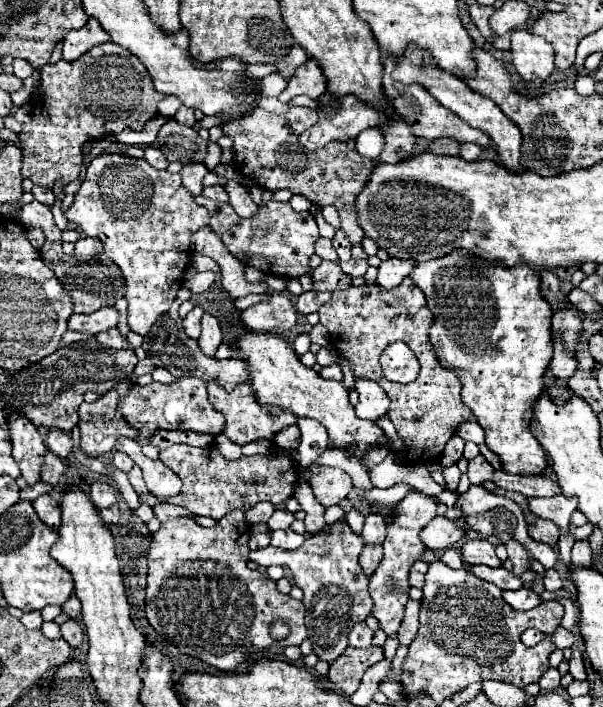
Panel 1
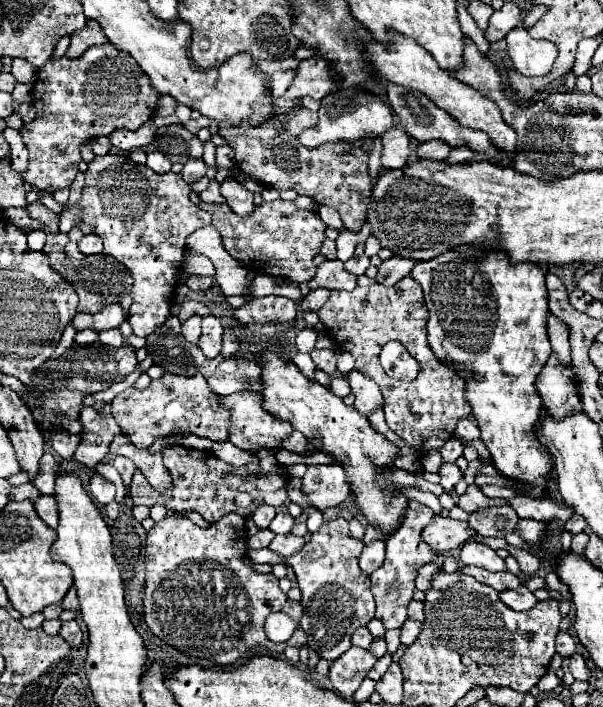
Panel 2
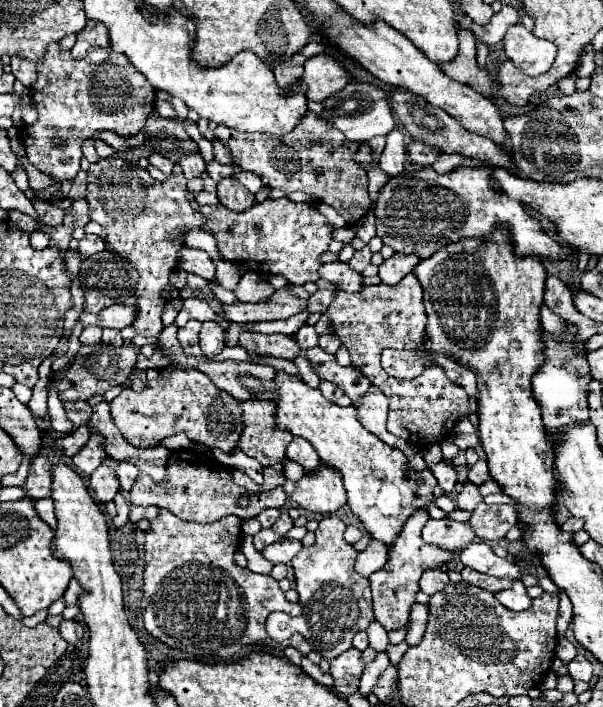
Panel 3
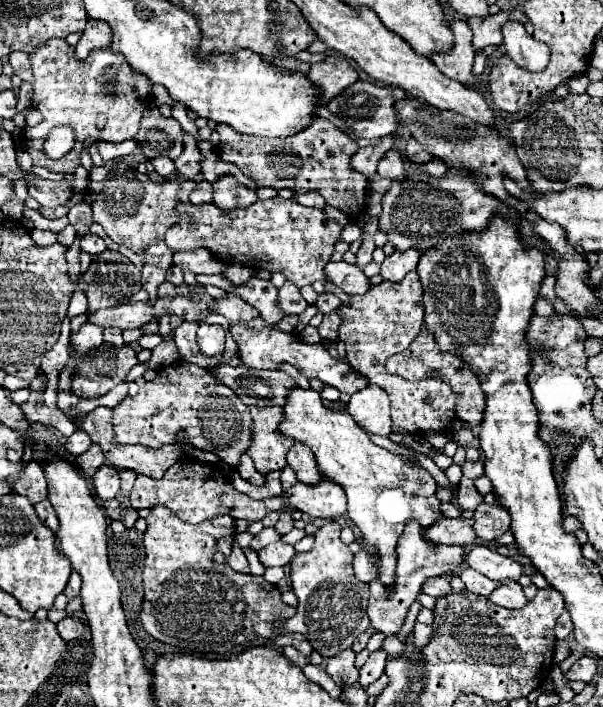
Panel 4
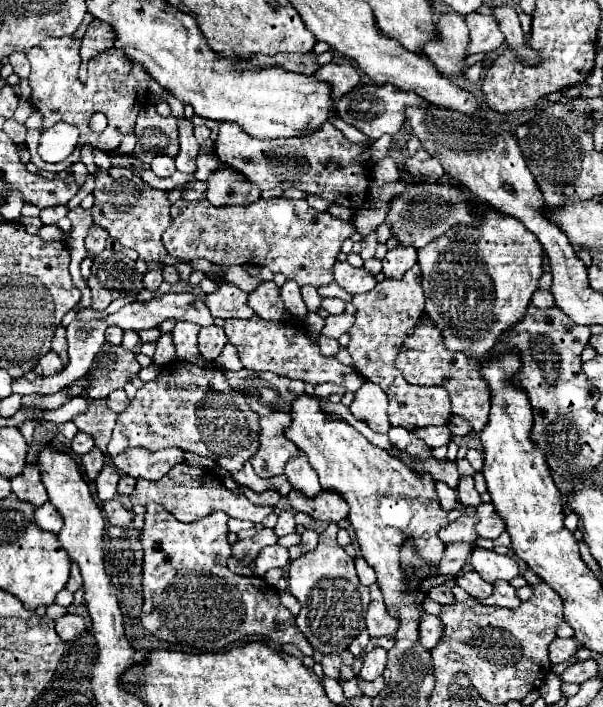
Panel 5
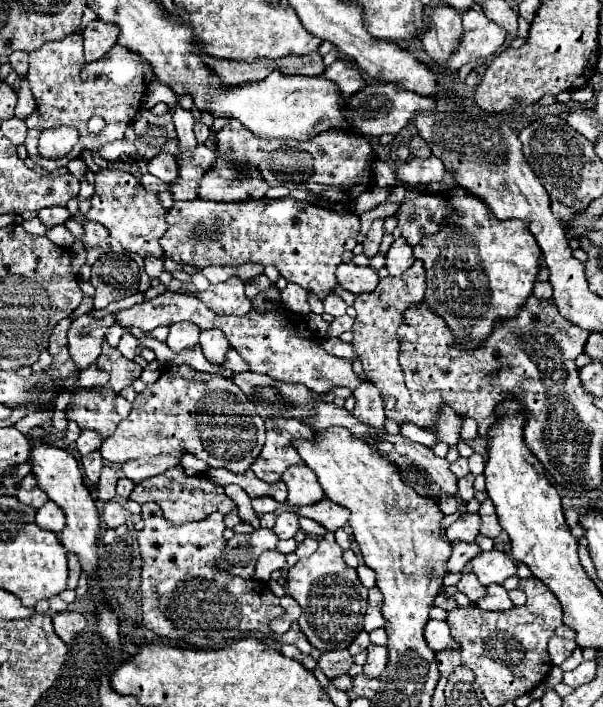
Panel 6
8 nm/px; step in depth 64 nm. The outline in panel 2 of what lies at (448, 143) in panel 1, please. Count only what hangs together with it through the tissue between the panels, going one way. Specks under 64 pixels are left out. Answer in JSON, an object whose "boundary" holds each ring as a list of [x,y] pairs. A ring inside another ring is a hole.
{"boundary":[[[432,140],[432,142],[424,142],[418,146],[416,156],[418,158],[428,158],[428,160],[446,160],[450,152],[450,146],[440,142],[440,140]]]}

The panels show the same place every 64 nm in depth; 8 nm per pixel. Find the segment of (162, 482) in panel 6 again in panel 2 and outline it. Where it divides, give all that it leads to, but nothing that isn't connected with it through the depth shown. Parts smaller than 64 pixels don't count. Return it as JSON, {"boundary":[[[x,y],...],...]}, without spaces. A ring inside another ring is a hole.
{"boundary":[[[172,446],[162,450],[164,456],[164,464],[168,468],[168,472],[172,474],[172,490],[170,492],[156,492],[152,490],[152,486],[148,484],[148,480],[142,476],[142,472],[138,470],[132,478],[132,486],[130,486],[130,494],[132,494],[132,502],[134,504],[162,504],[168,510],[176,512],[176,514],[184,514],[184,512],[198,512],[206,522],[216,522],[220,520],[224,514],[236,512],[244,518],[252,516],[254,510],[260,504],[268,504],[274,508],[280,508],[286,500],[288,500],[288,492],[286,492],[286,466],[278,466],[274,474],[270,476],[252,476],[246,472],[246,468],[236,468],[230,466],[222,460],[218,460],[214,454],[210,452],[200,452],[200,450],[192,450],[192,448],[184,448],[184,446]],[[238,492],[248,492],[252,496],[252,504],[248,508],[238,508],[234,498]]]}

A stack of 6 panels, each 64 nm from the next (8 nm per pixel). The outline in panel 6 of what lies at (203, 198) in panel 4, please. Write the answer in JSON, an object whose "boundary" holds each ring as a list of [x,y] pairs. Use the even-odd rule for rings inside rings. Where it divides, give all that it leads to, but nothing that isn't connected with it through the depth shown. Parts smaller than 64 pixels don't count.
{"boundary":[[[178,178],[178,180],[170,182],[170,192],[172,192],[174,200],[194,200],[194,198],[198,198],[196,188],[198,188],[196,180]]]}

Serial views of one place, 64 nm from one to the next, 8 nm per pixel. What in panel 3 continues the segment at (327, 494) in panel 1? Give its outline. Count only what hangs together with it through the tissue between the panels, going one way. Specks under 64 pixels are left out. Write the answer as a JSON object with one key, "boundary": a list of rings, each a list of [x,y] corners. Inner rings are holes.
{"boundary":[[[320,466],[316,472],[296,482],[290,500],[312,514],[334,514],[346,504],[340,472]]]}

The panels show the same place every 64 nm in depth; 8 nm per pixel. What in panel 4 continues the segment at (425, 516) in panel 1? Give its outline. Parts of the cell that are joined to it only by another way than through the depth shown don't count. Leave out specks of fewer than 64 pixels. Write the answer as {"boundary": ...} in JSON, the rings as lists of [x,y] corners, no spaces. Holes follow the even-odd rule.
{"boundary":[[[412,520],[412,524],[408,524],[404,528],[404,534],[400,536],[397,543],[397,564],[395,582],[396,588],[392,594],[384,592],[384,584],[376,578],[370,582],[370,600],[368,600],[368,616],[370,616],[370,626],[372,632],[380,632],[384,636],[396,634],[400,630],[400,626],[404,624],[404,618],[408,614],[408,608],[412,606],[412,602],[416,600],[422,582],[430,576],[446,576],[456,572],[456,568],[462,564],[464,556],[466,556],[466,548],[460,546],[438,546],[438,550],[428,548],[428,544],[424,542],[422,534],[420,534],[420,526],[418,522]]]}

